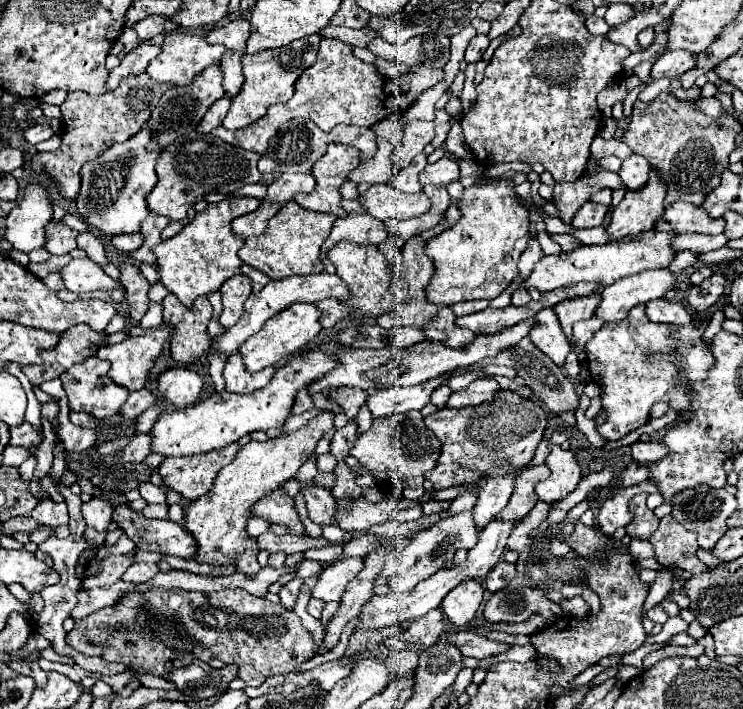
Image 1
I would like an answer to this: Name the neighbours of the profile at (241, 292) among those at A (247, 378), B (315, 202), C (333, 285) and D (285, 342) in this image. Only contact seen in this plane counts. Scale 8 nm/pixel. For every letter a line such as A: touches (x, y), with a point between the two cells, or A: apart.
A: apart
B: apart
C: touches (242, 312)
D: apart

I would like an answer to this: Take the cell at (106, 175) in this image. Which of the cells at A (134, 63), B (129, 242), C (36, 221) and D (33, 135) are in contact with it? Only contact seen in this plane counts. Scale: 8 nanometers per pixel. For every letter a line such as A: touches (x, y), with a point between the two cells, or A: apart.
A: apart
B: touches (123, 234)
C: apart
D: apart

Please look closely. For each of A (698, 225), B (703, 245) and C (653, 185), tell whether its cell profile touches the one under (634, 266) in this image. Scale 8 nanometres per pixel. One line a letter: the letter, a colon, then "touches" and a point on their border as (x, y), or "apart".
A: touches (664, 231)
B: touches (670, 244)
C: touches (644, 231)

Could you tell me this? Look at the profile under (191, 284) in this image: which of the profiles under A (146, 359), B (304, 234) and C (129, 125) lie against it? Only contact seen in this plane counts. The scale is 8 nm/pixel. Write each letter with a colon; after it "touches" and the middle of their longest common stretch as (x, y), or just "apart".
A: apart
B: touches (239, 250)
C: apart

